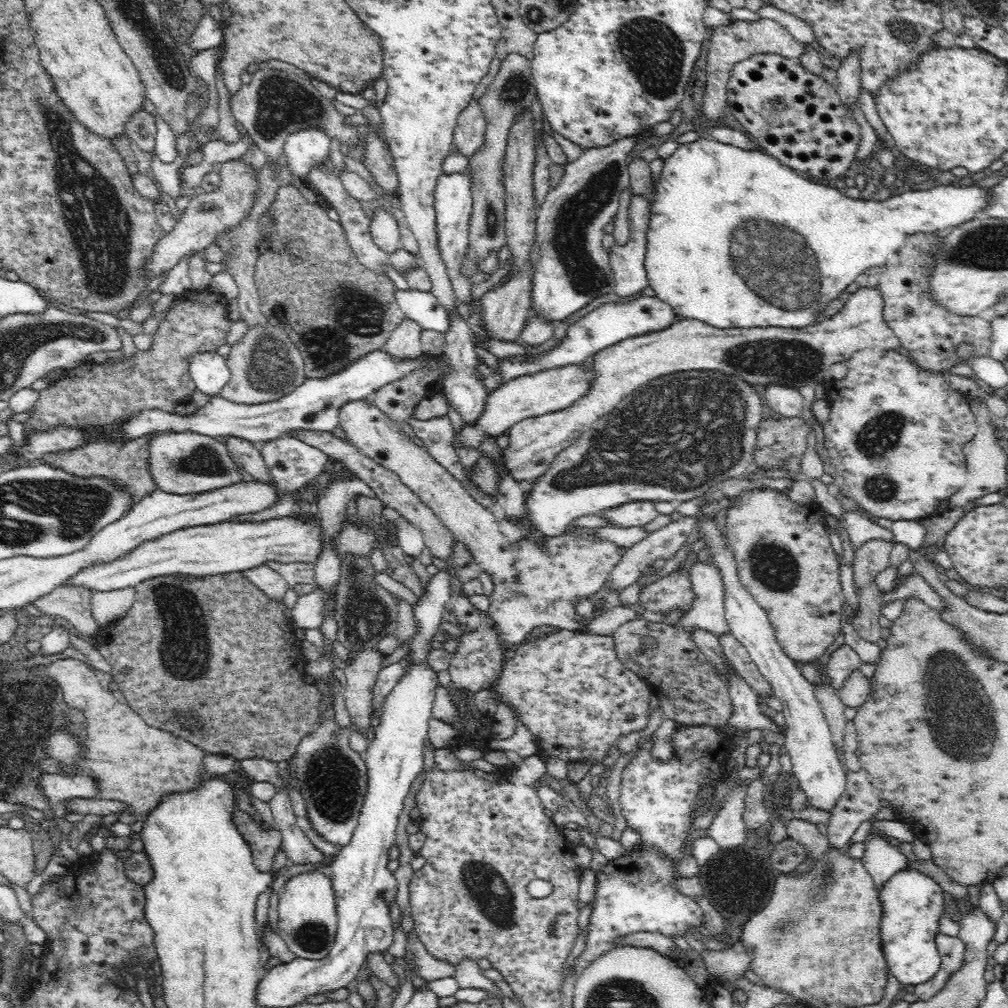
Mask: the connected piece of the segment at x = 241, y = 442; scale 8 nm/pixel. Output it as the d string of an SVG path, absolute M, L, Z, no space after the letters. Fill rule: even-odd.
M230 437L225 445L228 448L232 465L250 473L258 482L272 482L272 476L266 467L264 457L254 443L242 438Z

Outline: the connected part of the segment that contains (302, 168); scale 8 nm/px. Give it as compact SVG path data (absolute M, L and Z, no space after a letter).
M326 128L301 130L288 135L283 146L281 162L296 176L306 178L309 170L326 163L336 138L327 133Z

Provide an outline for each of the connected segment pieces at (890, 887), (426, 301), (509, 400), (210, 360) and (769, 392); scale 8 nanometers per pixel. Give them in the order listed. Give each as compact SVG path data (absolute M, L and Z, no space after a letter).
M899 872L880 890L884 918L880 924L882 953L887 967L903 985L924 986L932 984L941 970L941 958L935 937L939 923L945 917L946 904L943 888L920 872Z
M397 290L395 297L404 314L428 330L445 332L450 326L450 315L431 292Z
M570 365L550 369L537 375L520 377L506 383L487 398L485 411L474 425L469 424L465 429L460 430L453 446L478 450L484 454L484 446L488 442L496 443L496 439L509 436L509 431L522 419L531 419L569 409L588 392L590 382L594 380L595 369L586 368L584 370L584 368L586 366Z
M202 352L190 357L189 373L197 390L212 397L219 395L231 377L226 358L217 352Z
M778 384L767 385L763 398L765 404L778 414L784 414L786 417L802 416L804 397L798 389Z

